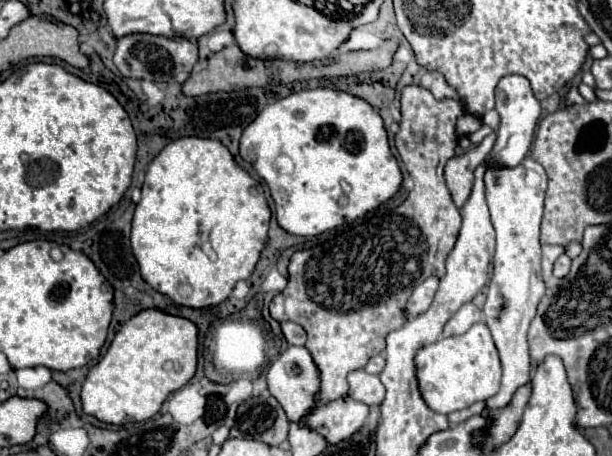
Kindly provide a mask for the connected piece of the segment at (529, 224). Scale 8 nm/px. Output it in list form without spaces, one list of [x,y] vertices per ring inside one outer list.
[[[525,158],[519,166],[513,168],[489,168],[485,172],[485,196],[491,212],[491,222],[497,232],[497,246],[493,256],[493,276],[485,300],[485,324],[489,326],[501,366],[501,390],[485,400],[481,416],[491,420],[491,410],[501,410],[509,406],[509,400],[517,388],[529,384],[531,376],[531,356],[527,330],[535,316],[537,304],[545,294],[545,282],[541,278],[541,244],[539,244],[539,226],[543,216],[543,196],[547,188],[547,174],[541,164],[531,158]]]

